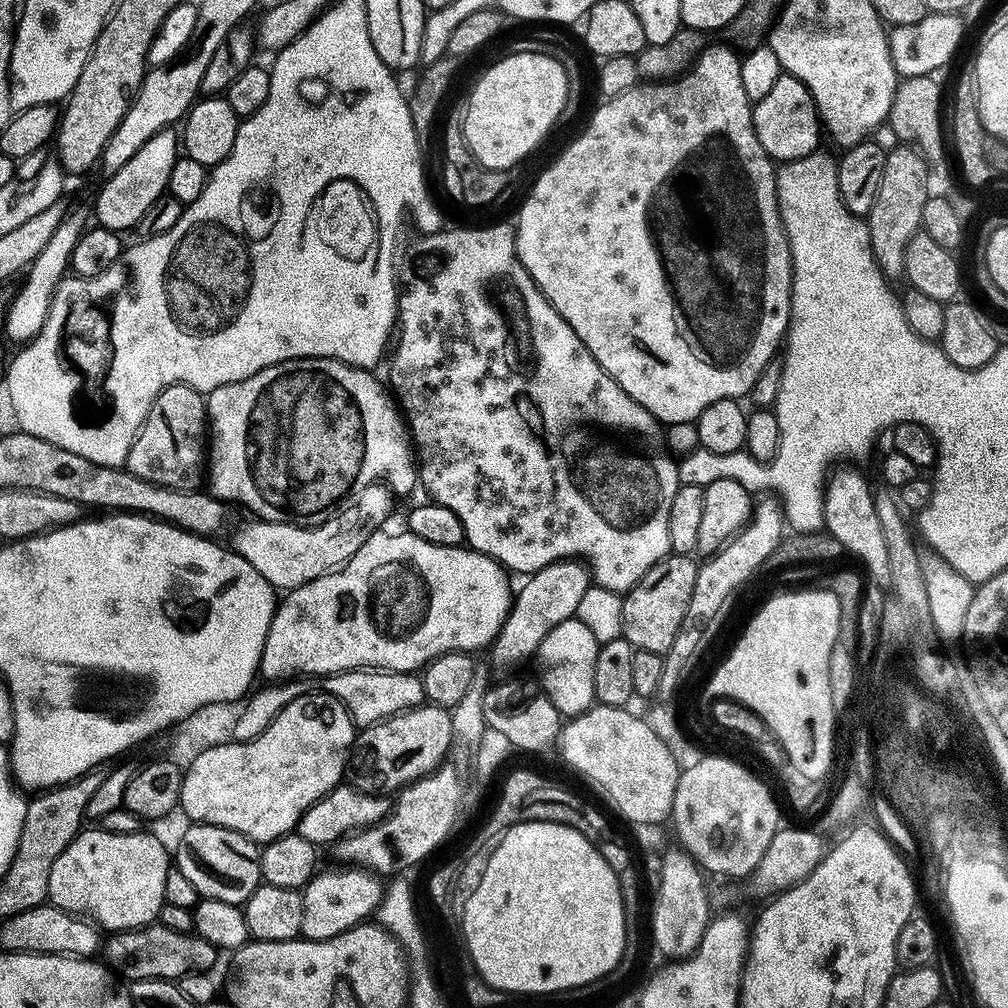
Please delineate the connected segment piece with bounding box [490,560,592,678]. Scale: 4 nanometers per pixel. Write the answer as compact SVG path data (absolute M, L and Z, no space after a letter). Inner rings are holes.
M564 561L529 577L513 601L512 612L490 650L493 673L500 678L510 676L518 666L539 653L542 642L562 622L573 620L582 599L592 587L591 571L581 561Z

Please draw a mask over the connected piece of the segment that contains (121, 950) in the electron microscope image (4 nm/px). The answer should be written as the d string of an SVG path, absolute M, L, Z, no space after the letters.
M161 926L142 928L138 932L121 932L113 935L109 940L112 941L109 944L107 941L106 944L109 960L107 963L117 973L120 971L128 979L128 982L140 980L178 982L186 974L211 973L212 967L216 964L216 956L218 956L218 949L202 939L201 936L176 933L174 930Z

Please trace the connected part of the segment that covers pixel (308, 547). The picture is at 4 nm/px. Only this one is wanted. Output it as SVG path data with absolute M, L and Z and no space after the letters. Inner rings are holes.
M372 484L351 494L345 500L344 507L319 528L295 528L293 524L267 524L265 520L256 518L251 521L253 524L242 525L230 544L235 552L246 558L246 562L250 562L250 566L254 566L254 570L258 570L258 574L262 574L262 578L266 578L266 582L272 584L273 588L277 590L301 588L303 584L314 582L348 564L350 558L354 558L354 554L358 554L358 550L366 546L368 539L387 525L384 523L388 520L388 514L394 510L394 502L396 502L395 495L387 485Z

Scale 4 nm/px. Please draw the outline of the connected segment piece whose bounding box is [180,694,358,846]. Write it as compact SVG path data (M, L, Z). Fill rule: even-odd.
M305 694L290 702L256 740L245 744L233 742L202 754L184 772L180 808L189 816L189 821L234 830L261 846L293 835L299 829L300 819L318 801L332 795L345 783L344 767L347 764L349 767L350 753L358 735L358 726L344 703L327 694L319 695Z

